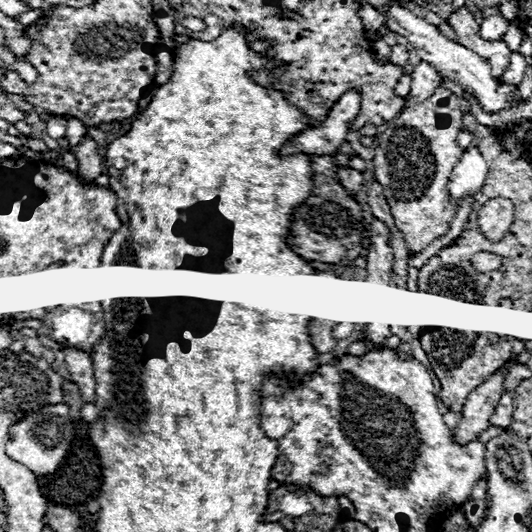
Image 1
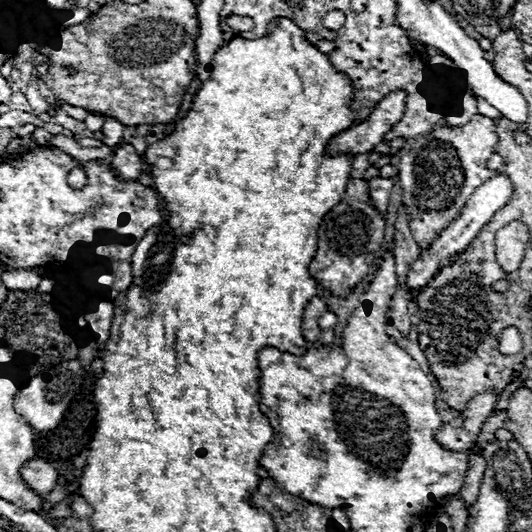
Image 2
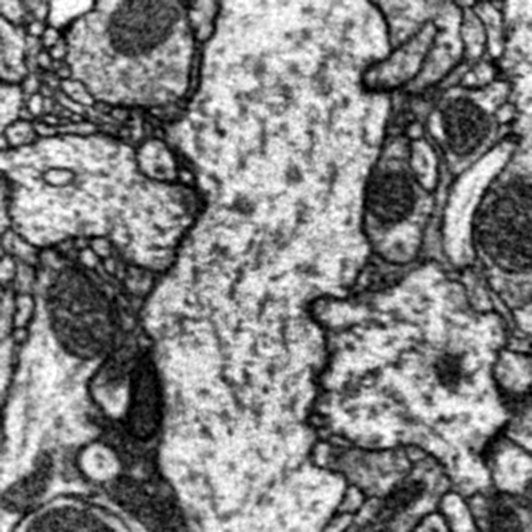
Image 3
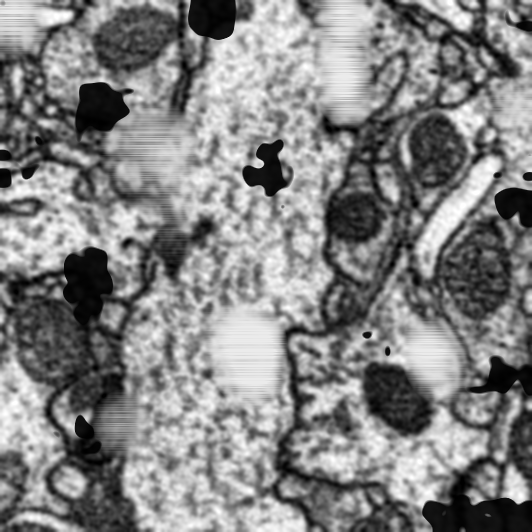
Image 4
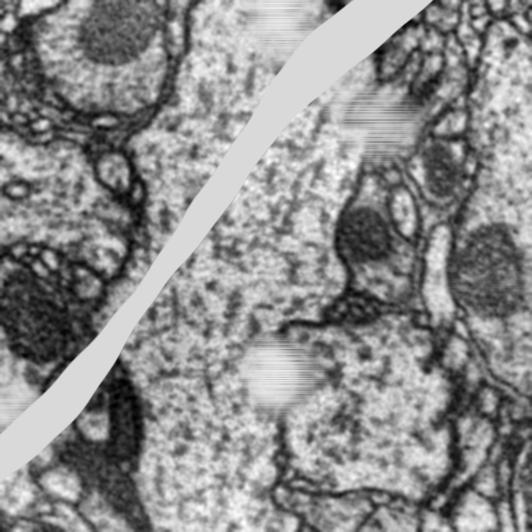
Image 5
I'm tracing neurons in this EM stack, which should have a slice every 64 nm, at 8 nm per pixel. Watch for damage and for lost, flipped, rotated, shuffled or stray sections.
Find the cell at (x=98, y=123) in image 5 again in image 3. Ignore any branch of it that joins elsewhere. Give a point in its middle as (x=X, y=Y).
(x=283, y=147)

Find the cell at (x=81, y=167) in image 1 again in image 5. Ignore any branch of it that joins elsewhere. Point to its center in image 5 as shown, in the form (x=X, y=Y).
(x=113, y=168)

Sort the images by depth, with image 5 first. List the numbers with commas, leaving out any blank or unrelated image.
5, 3, 4, 2, 1

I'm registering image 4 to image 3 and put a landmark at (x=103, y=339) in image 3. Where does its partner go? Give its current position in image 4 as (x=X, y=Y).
(x=73, y=365)

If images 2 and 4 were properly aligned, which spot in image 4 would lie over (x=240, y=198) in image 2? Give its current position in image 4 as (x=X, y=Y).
(x=241, y=193)

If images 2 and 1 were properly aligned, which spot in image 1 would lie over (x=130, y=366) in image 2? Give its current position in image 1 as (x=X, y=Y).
(x=125, y=410)

